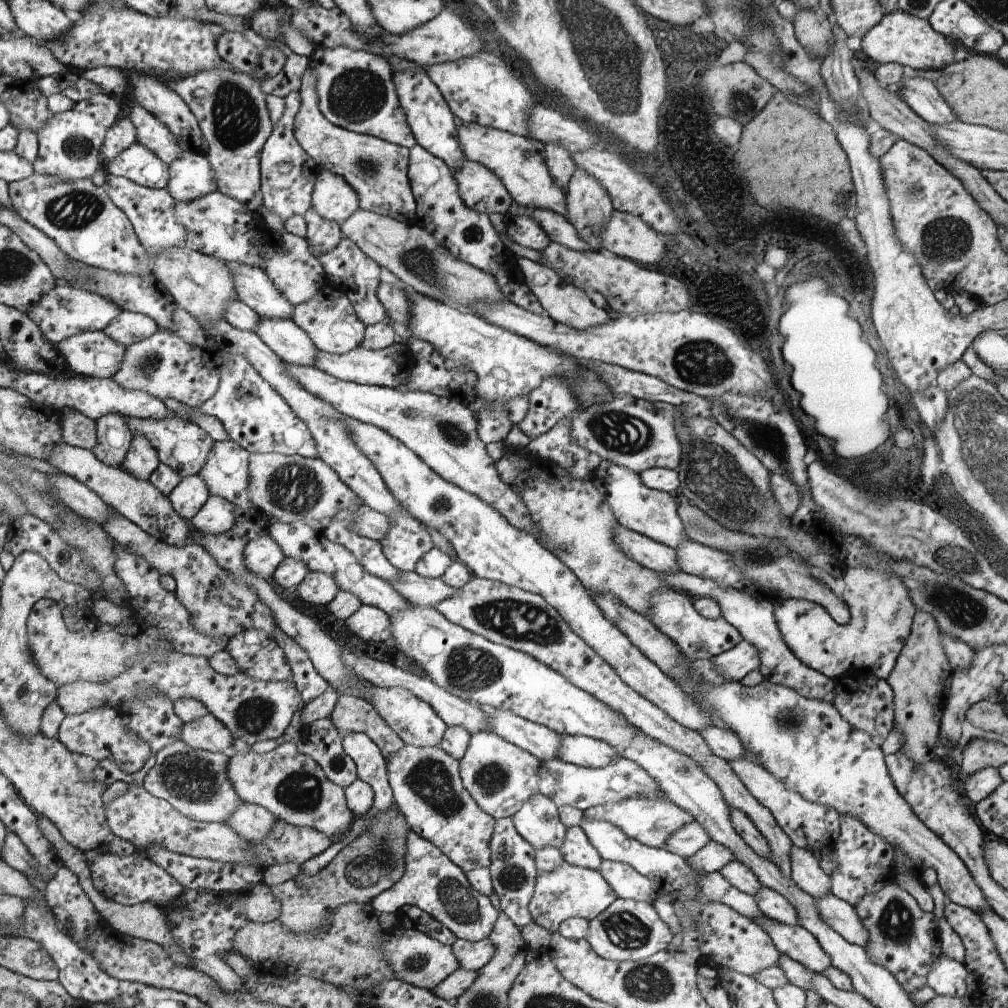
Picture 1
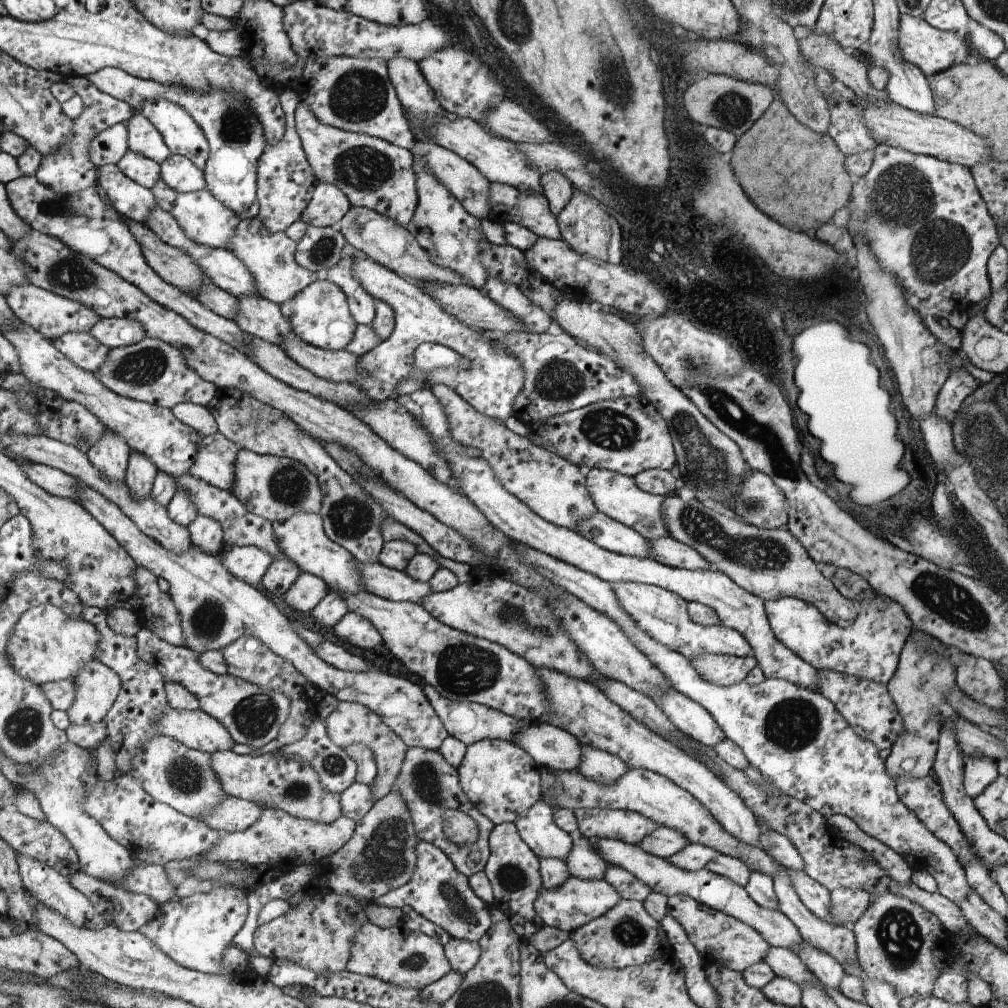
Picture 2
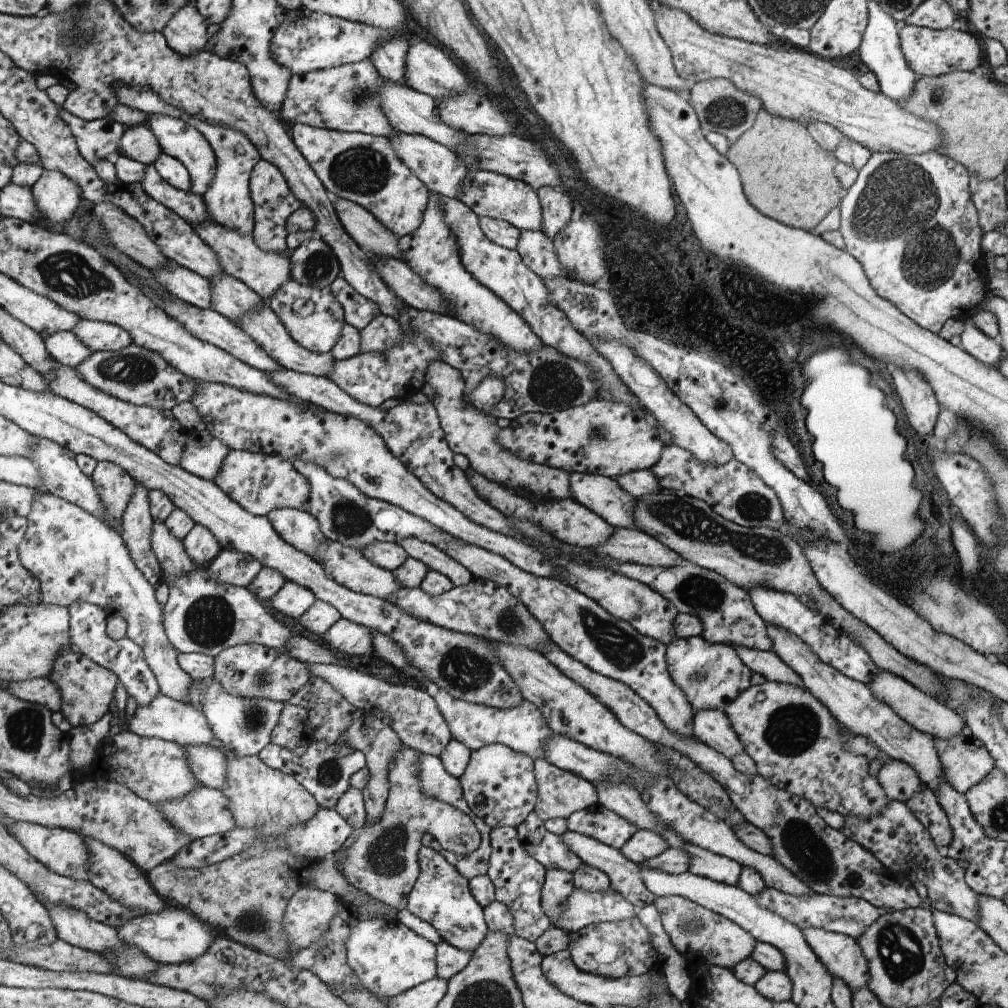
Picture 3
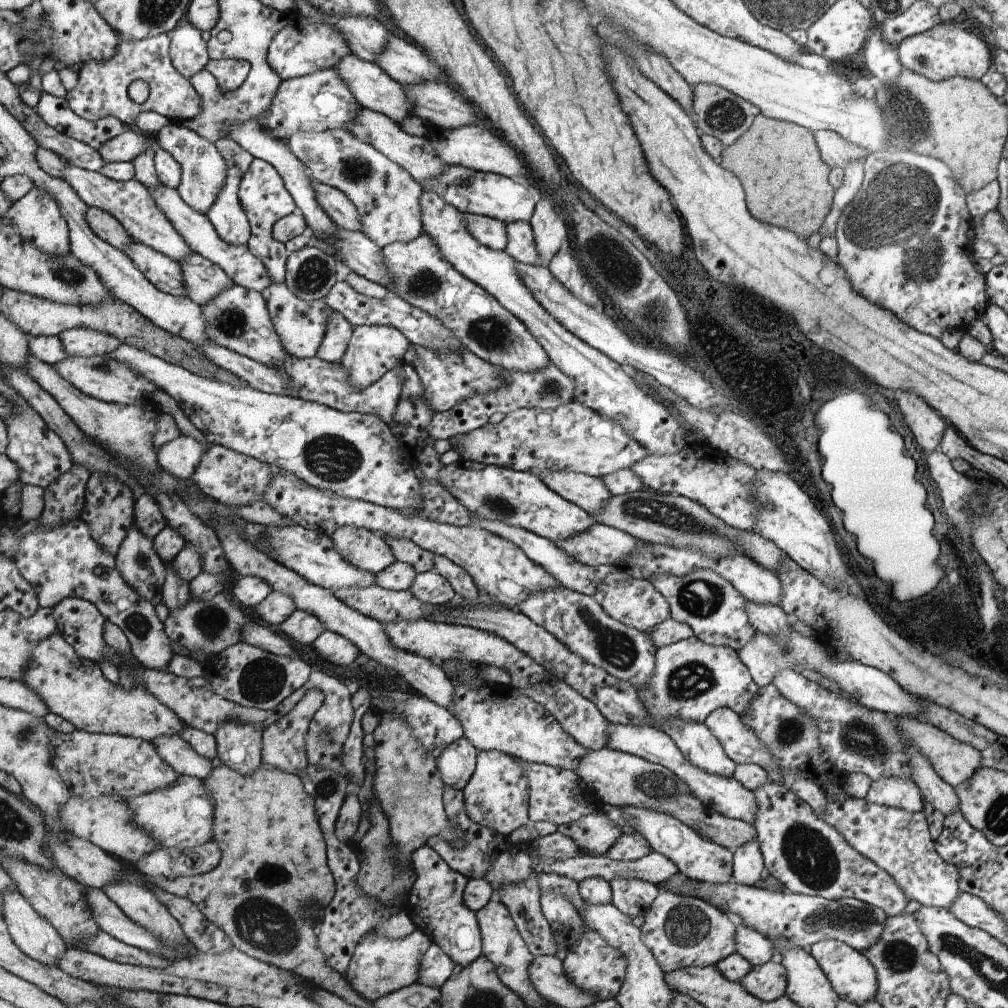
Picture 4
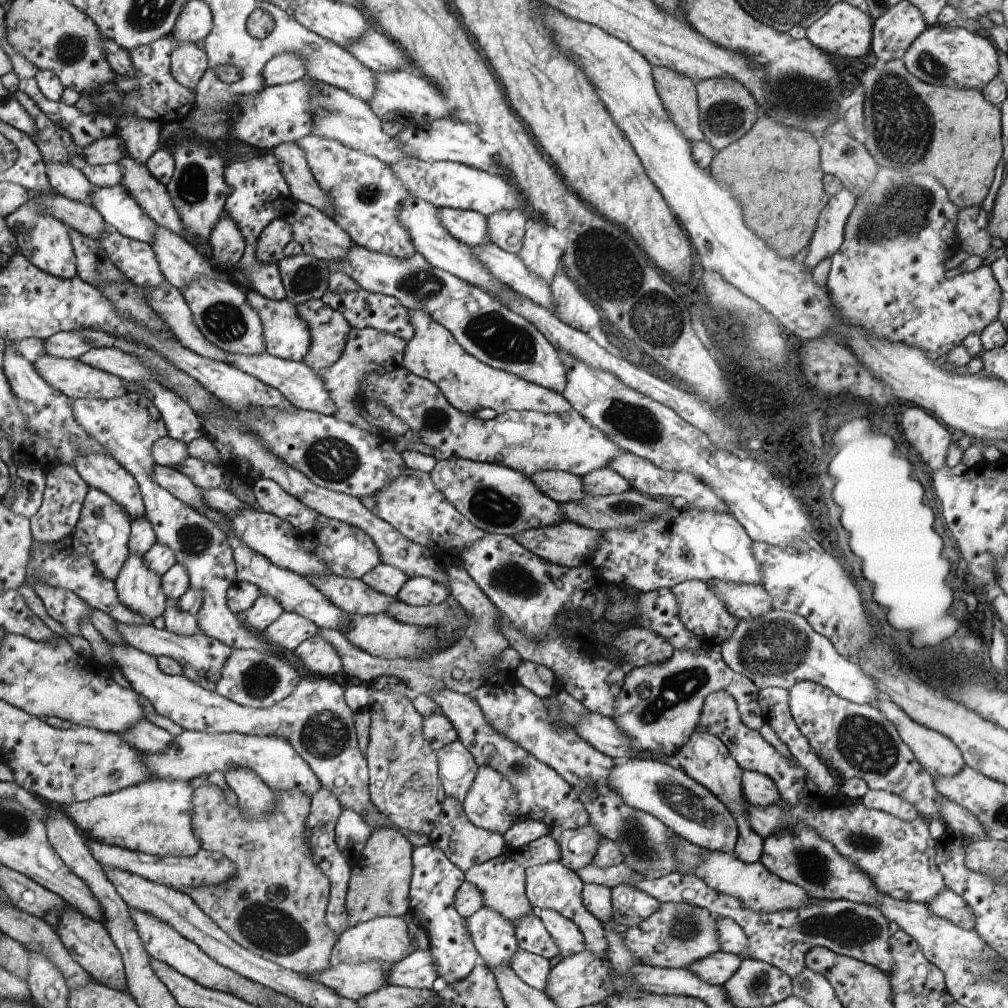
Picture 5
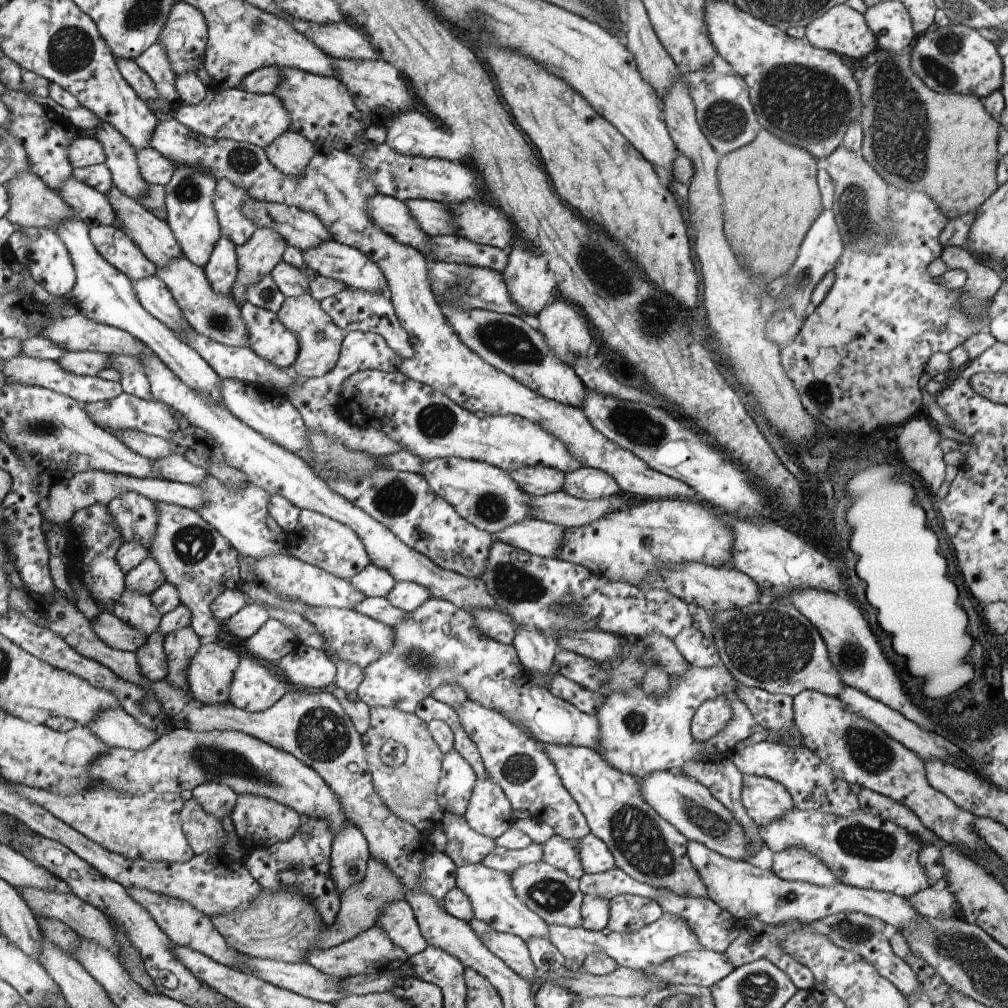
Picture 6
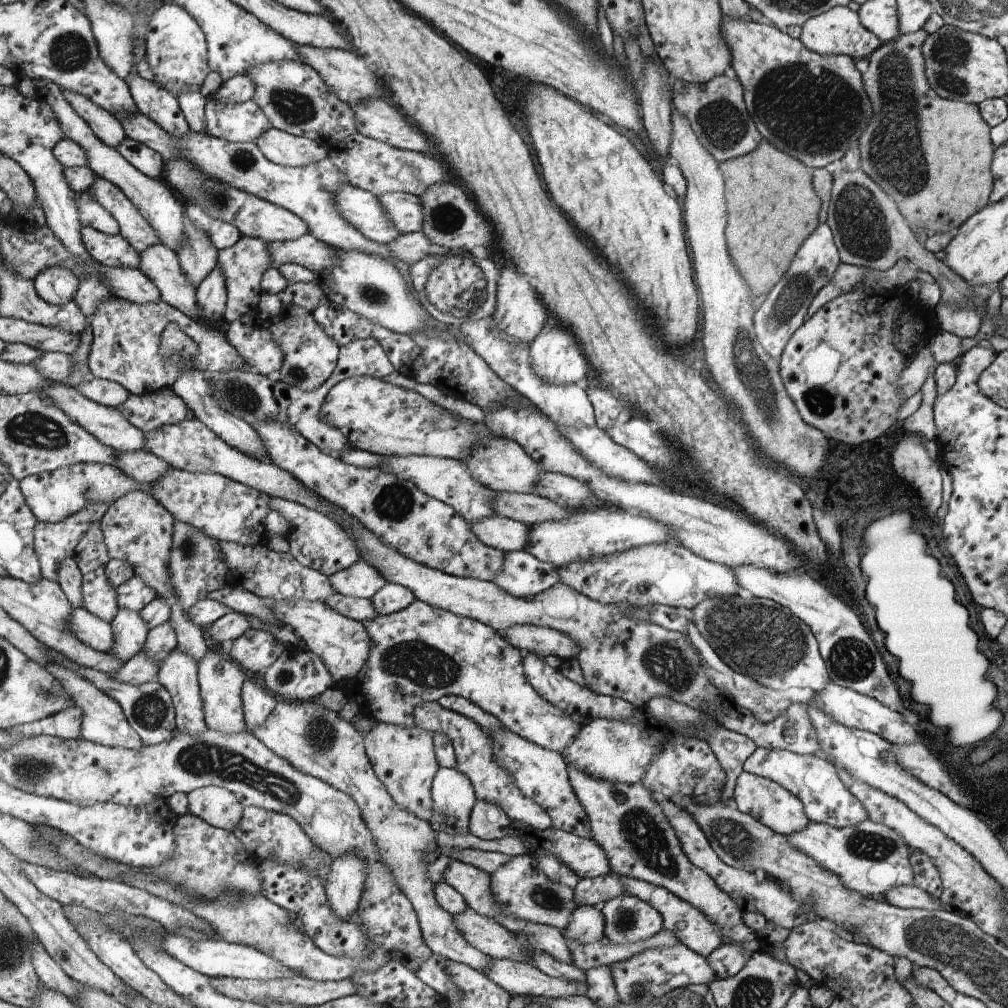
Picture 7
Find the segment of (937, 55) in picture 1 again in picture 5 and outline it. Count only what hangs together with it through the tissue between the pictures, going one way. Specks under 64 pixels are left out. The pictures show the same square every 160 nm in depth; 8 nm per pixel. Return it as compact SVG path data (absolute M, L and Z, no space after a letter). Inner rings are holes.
M927 26L908 47L902 59L908 72L917 79L938 86L978 89L982 92L991 80L1000 76L996 47L990 40L961 27Z

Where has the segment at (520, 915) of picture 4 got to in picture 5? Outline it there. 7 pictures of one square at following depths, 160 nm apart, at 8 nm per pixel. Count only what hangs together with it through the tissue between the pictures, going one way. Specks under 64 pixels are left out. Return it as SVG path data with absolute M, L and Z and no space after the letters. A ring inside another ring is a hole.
M532 912L530 915L523 917L516 928L516 937L518 947L528 952L540 955L546 960L556 958L561 954L558 945L548 934L545 924L538 916L538 912Z

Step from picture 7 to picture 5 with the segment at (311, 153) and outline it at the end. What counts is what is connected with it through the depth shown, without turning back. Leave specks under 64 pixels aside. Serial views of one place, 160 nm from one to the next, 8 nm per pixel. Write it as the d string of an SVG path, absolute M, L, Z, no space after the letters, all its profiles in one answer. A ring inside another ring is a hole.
M292 141L279 144L271 153L276 157L277 165L289 183L292 198L314 205L331 216L333 211L329 196L313 177L305 152L299 143Z

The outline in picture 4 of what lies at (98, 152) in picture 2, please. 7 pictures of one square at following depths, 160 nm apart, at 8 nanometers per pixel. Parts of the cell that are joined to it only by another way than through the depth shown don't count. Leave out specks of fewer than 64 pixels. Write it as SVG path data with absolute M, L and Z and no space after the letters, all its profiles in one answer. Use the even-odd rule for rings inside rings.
M48 93L42 94L35 109L43 121L54 130L71 136L97 151L126 129L126 125L115 116L108 115L97 121L86 120L69 107L66 98L53 97Z

